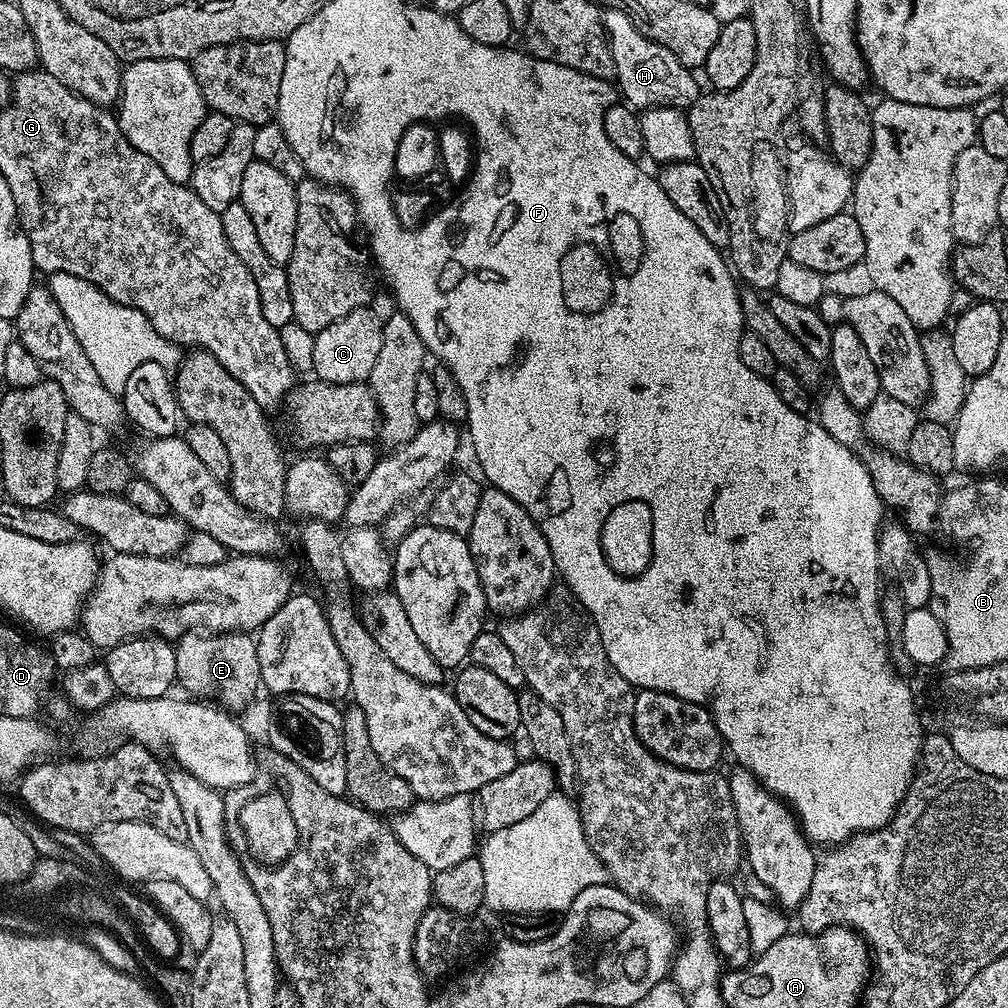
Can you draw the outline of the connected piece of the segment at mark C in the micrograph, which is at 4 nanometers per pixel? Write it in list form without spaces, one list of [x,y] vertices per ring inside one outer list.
[[[371,307],[359,308],[338,322],[330,322],[326,330],[315,333],[313,366],[311,371],[315,379],[331,384],[358,384],[367,381],[374,370],[374,362],[382,351],[384,325],[381,317],[372,313]]]

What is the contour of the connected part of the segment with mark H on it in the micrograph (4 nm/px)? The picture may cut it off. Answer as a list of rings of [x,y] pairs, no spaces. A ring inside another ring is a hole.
[[[604,8],[604,31],[608,33],[608,45],[616,67],[615,83],[620,84],[620,92],[633,109],[692,107],[702,88],[696,85],[693,69],[688,68],[666,46],[644,35],[635,20],[620,8]]]

